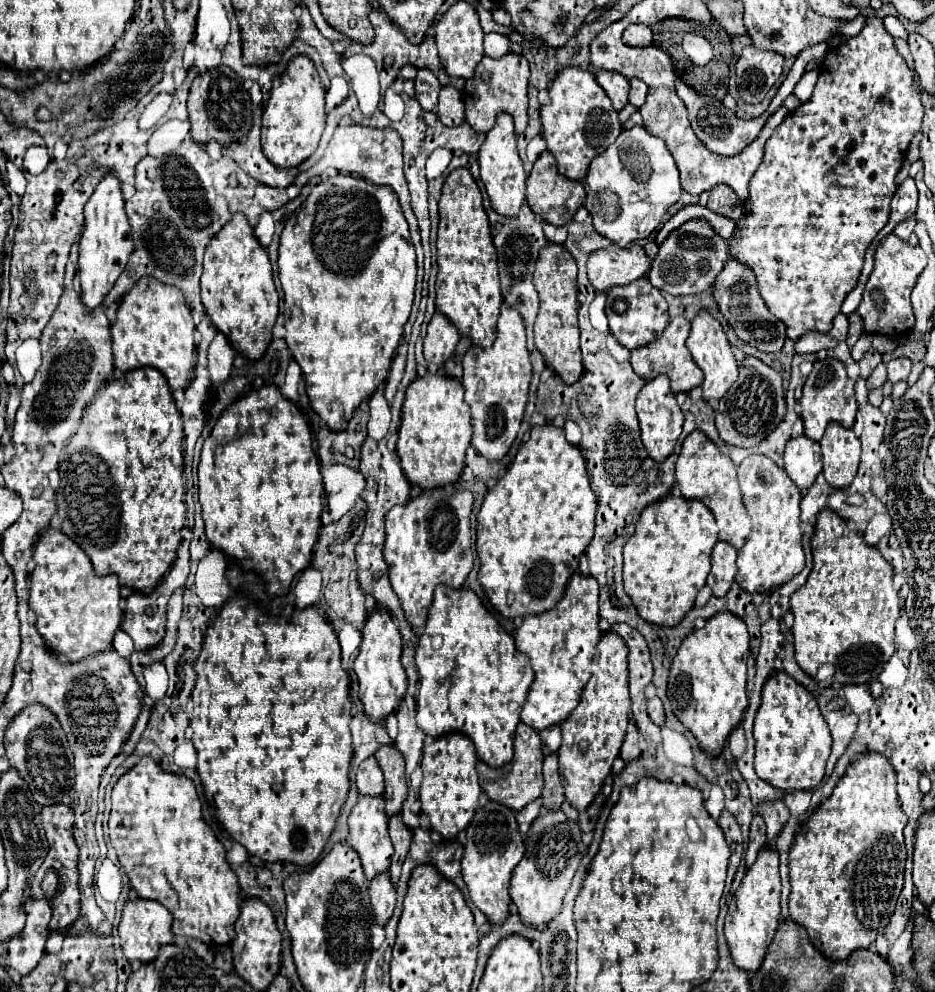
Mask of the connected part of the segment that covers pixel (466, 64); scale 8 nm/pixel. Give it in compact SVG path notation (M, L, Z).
M467 1L455 3L435 25L435 43L439 49L439 59L449 77L471 79L477 63L483 59L483 29L479 25L479 15Z

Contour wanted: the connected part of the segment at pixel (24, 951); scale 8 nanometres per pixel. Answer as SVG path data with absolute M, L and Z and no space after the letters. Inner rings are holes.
M29 899L25 903L25 913L27 923L23 935L9 941L9 967L15 969L19 975L27 975L29 971L33 971L45 953L51 907L45 901Z

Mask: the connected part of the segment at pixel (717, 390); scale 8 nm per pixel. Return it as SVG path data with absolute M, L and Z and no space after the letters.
M701 311L693 323L691 323L691 333L689 333L689 339L687 339L687 347L691 351L691 357L693 361L697 363L697 367L703 371L705 379L703 379L703 399L707 403L717 403L725 393L727 389L737 381L737 361L733 357L733 351L731 351L731 345L721 329L721 325L707 313L707 311Z

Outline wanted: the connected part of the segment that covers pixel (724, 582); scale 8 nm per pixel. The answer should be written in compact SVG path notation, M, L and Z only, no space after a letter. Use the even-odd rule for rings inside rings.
M719 541L713 549L711 573L707 577L707 585L711 587L715 597L723 597L729 591L737 571L735 561L737 561L737 551L729 543Z

